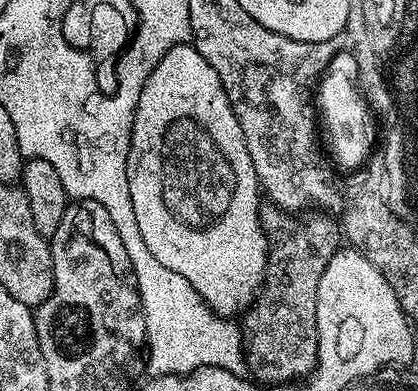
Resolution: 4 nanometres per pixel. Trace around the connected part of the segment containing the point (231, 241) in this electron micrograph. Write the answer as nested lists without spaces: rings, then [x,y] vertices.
[[[191,43],[175,44],[160,59],[158,66],[154,66],[150,78],[144,84],[132,123],[128,181],[131,201],[134,202],[134,214],[138,218],[138,228],[142,230],[142,240],[146,242],[146,246],[150,246],[150,252],[158,258],[158,262],[162,262],[168,270],[174,270],[174,274],[182,274],[182,278],[186,278],[186,282],[190,282],[190,286],[198,290],[198,294],[216,315],[225,318],[239,317],[256,299],[264,283],[264,272],[268,269],[268,236],[264,232],[264,227],[260,225],[262,189],[260,180],[256,177],[254,162],[250,158],[250,150],[246,150],[246,138],[242,134],[242,126],[238,126],[238,118],[226,98],[226,90],[214,66],[210,66],[210,62],[206,62],[206,58],[202,58],[202,54],[198,54],[198,50]]]

